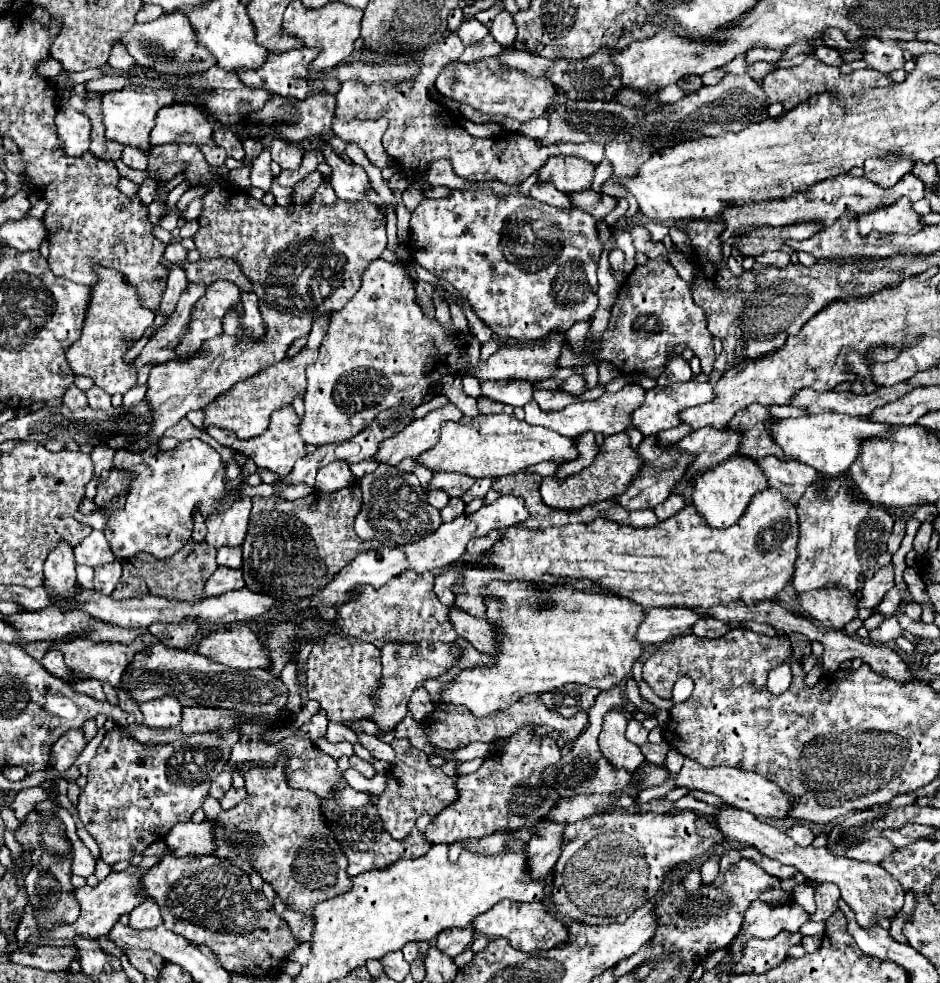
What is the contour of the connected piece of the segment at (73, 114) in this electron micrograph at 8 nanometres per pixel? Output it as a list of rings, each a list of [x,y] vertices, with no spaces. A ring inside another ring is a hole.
[[[60,106],[56,112],[56,132],[66,156],[80,156],[90,146],[90,120],[70,106]]]

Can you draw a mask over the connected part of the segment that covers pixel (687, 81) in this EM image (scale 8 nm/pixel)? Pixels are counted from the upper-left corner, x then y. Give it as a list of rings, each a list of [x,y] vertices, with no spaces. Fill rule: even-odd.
[[[686,76],[686,78],[682,78],[682,80],[678,82],[678,86],[680,86],[684,92],[692,94],[692,92],[696,92],[696,90],[702,86],[702,80],[700,80],[700,76]]]

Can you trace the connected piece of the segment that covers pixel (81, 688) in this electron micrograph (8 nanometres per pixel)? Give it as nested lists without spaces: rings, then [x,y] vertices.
[[[84,680],[84,682],[78,682],[74,684],[72,688],[76,688],[78,692],[86,694],[86,696],[92,696],[96,700],[106,700],[104,698],[104,690],[102,690],[102,684],[98,680]]]

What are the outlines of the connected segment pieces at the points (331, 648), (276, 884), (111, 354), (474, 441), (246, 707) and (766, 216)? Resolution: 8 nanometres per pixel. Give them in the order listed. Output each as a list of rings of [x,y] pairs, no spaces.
[[[328,636],[322,642],[316,642],[310,658],[306,662],[306,690],[308,698],[318,700],[322,710],[332,722],[350,722],[362,720],[372,716],[370,694],[378,686],[380,678],[380,650],[374,644],[356,640],[356,638],[342,638],[342,636]]]
[[[276,762],[276,766],[250,768],[244,774],[244,780],[248,796],[244,802],[240,802],[232,810],[220,808],[220,802],[210,796],[204,800],[202,810],[206,812],[206,820],[220,820],[220,828],[216,828],[216,852],[214,854],[224,860],[232,860],[232,864],[240,868],[250,868],[252,872],[258,872],[264,878],[264,882],[268,882],[274,888],[274,892],[284,900],[284,904],[290,910],[296,910],[302,914],[308,914],[310,906],[322,900],[348,892],[352,886],[346,874],[348,862],[340,846],[336,844],[334,836],[326,828],[324,820],[320,818],[320,796],[306,792],[306,790],[290,788],[286,784],[282,762]]]
[[[96,264],[96,284],[92,284],[90,288],[92,296],[84,318],[82,334],[66,350],[66,360],[74,374],[92,378],[94,384],[108,394],[124,394],[132,386],[136,386],[136,372],[130,370],[124,362],[124,352],[128,350],[126,342],[136,342],[144,334],[144,330],[154,322],[154,312],[138,302],[136,290],[128,286],[120,272],[116,272],[114,268],[100,268]]]
[[[494,414],[478,418],[464,416],[464,420],[460,422],[444,424],[444,428],[440,428],[440,440],[436,448],[422,452],[418,456],[418,464],[426,466],[432,472],[456,472],[478,480],[516,474],[542,460],[568,462],[576,456],[578,450],[572,438],[564,438],[544,426],[532,426],[524,420],[520,422],[508,414]]]
[[[154,644],[142,652],[136,652],[130,666],[124,670],[120,688],[128,692],[138,704],[172,696],[182,706],[214,706],[214,708],[234,708],[242,714],[276,714],[286,708],[288,688],[280,678],[270,676],[266,670],[250,670],[238,672],[236,668],[228,668],[216,664],[204,656],[196,656],[196,652],[180,652],[176,648],[166,648],[164,644]]]
[[[906,174],[894,188],[882,190],[866,178],[836,176],[836,180],[824,180],[820,184],[814,184],[812,188],[808,188],[804,192],[796,192],[796,196],[788,196],[784,200],[768,200],[768,202],[760,202],[760,204],[744,204],[740,208],[726,208],[722,214],[722,220],[726,226],[730,226],[730,230],[724,230],[720,234],[720,240],[726,242],[728,238],[738,236],[740,232],[748,232],[756,226],[766,226],[766,224],[788,226],[788,224],[802,224],[802,222],[816,220],[824,226],[830,226],[836,218],[840,218],[848,210],[856,212],[856,214],[864,214],[864,212],[870,212],[874,208],[888,206],[888,204],[900,200],[902,196],[910,198],[912,202],[918,202],[924,196],[924,184],[916,176]]]

